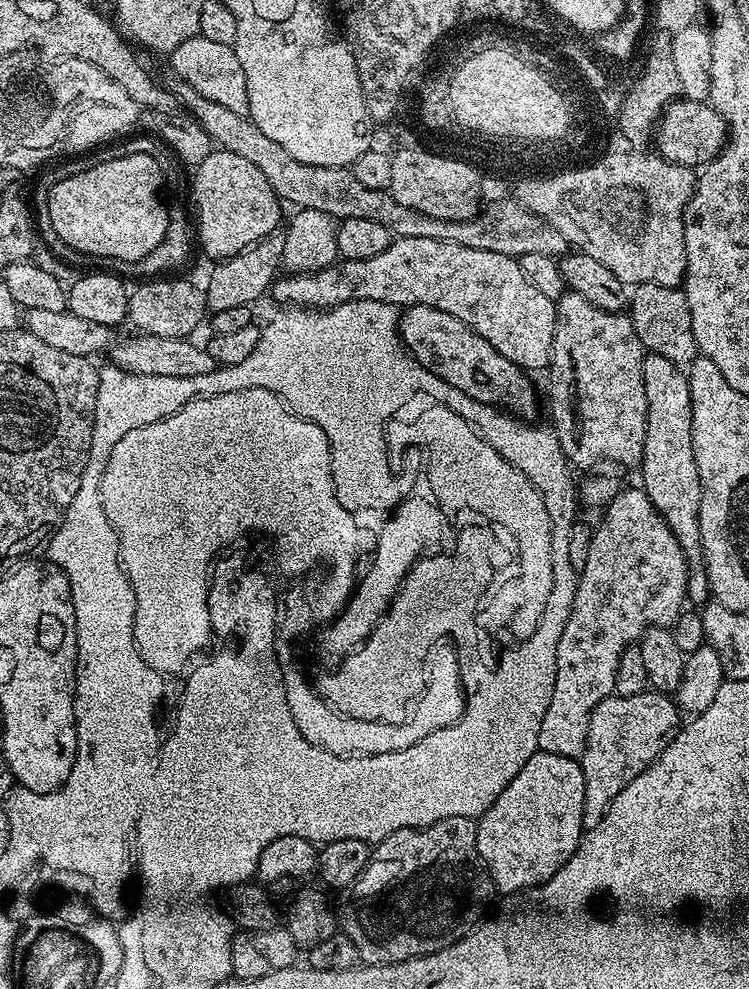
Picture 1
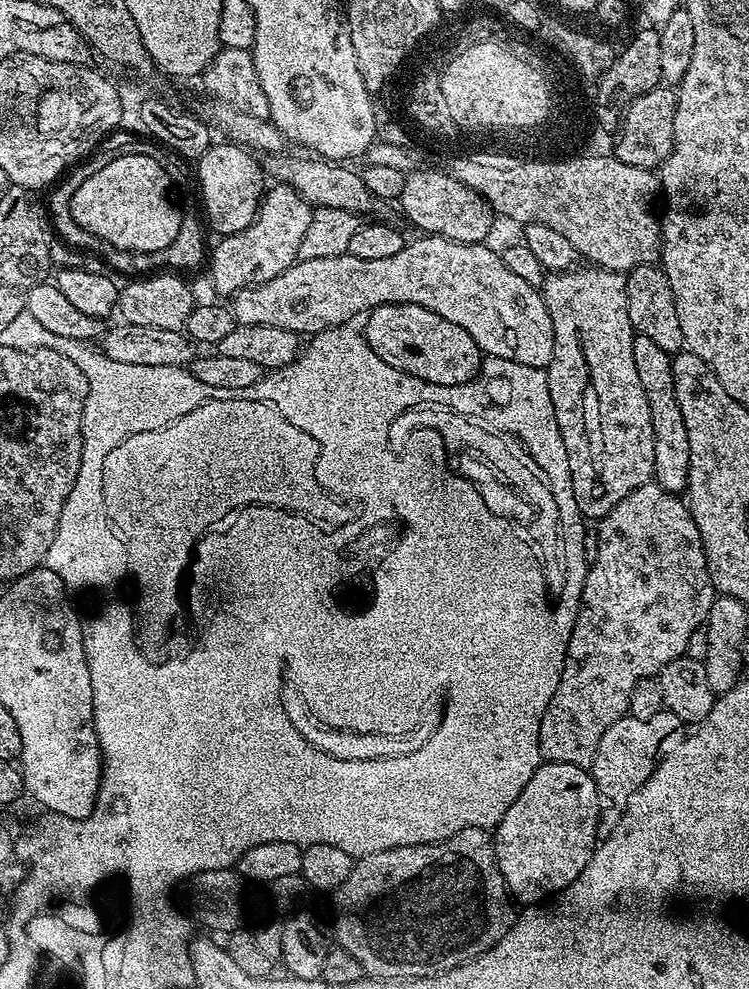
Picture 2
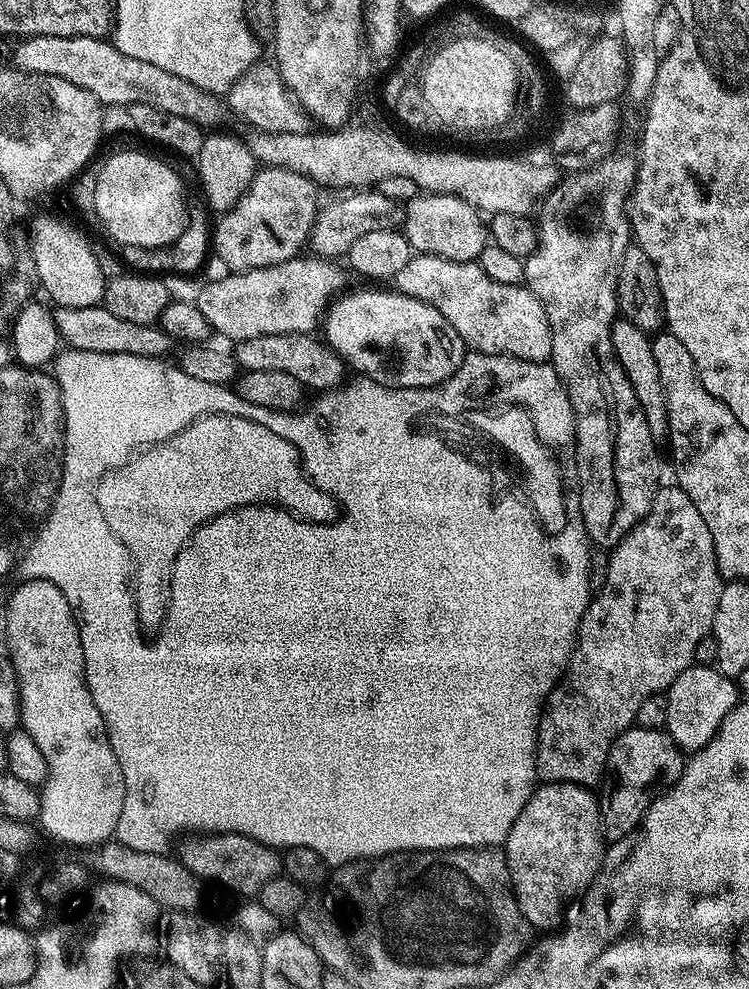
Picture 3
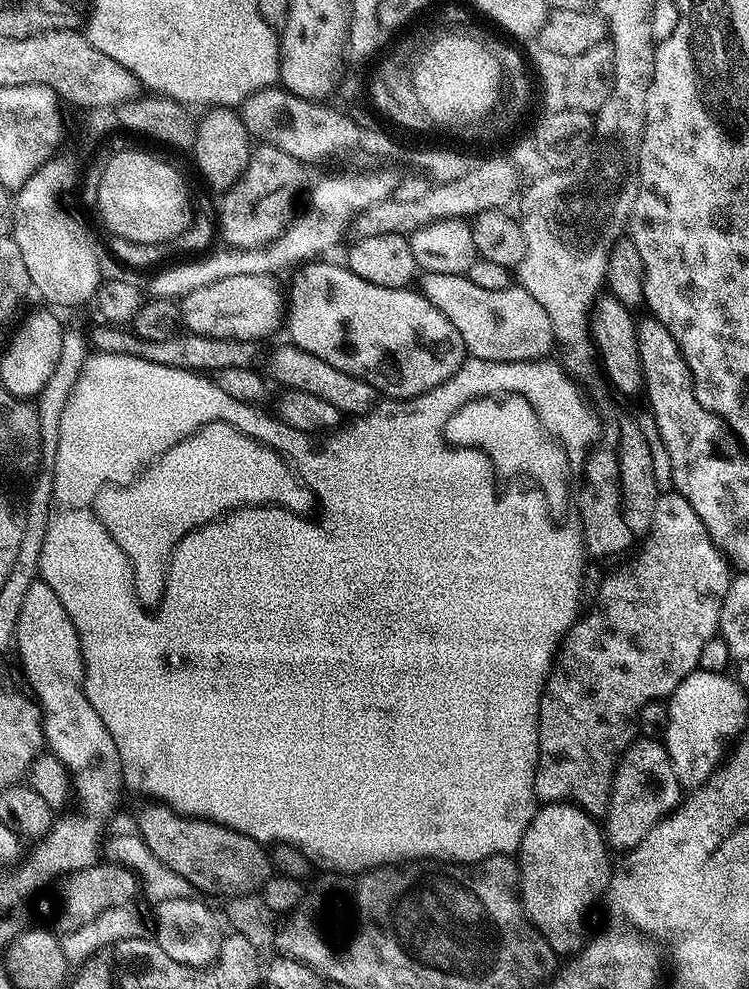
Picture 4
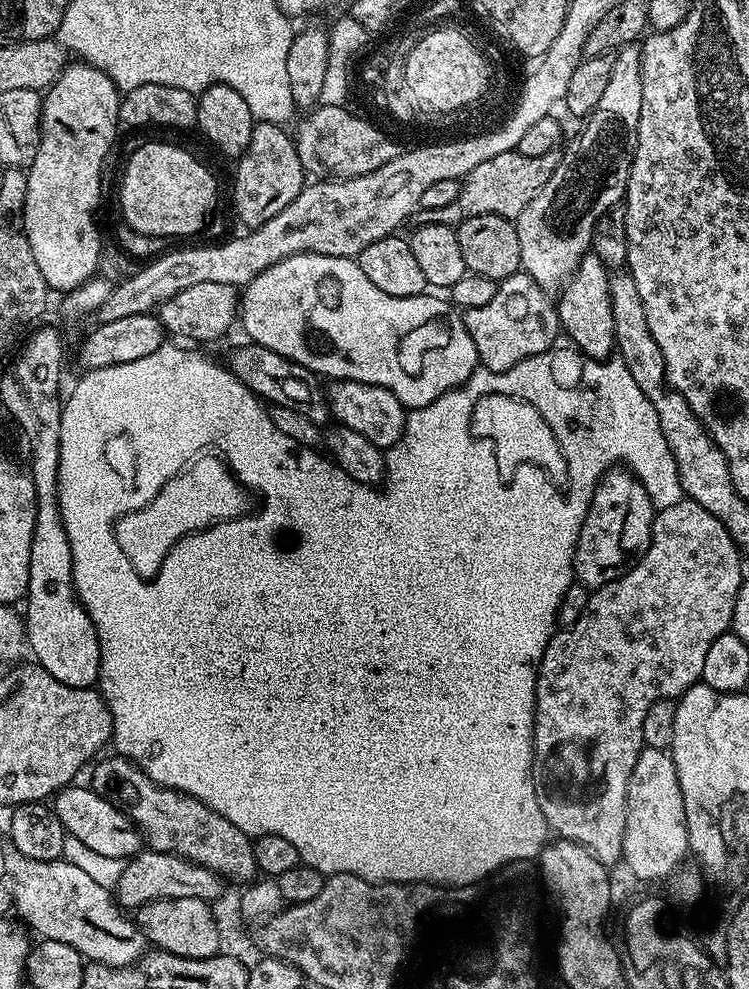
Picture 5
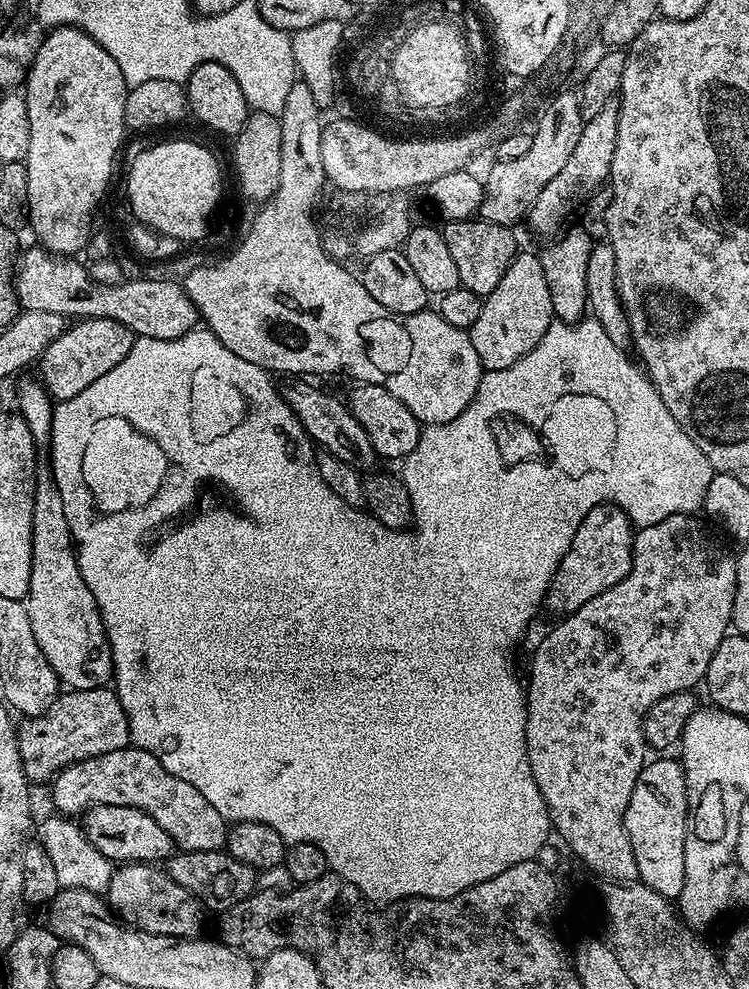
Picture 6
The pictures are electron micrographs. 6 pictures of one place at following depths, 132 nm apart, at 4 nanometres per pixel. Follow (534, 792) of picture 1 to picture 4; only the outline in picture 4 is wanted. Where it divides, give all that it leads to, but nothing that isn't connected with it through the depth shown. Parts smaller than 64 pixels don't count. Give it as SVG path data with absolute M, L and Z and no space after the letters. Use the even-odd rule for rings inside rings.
M548 802L537 807L530 826L526 826L526 834L518 849L518 867L520 870L520 901L524 903L524 915L532 921L532 925L547 938L557 954L575 954L584 947L584 915L592 908L592 903L599 901L604 895L608 881L614 871L614 863L608 857L610 845L605 833L596 825L597 817L584 811L579 804L571 802Z

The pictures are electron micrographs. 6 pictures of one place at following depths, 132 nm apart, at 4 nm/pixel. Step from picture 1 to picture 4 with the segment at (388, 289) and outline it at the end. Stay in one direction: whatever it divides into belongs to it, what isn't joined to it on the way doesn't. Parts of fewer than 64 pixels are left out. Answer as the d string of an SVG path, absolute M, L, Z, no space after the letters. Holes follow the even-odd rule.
M432 272L424 280L422 291L443 313L454 322L458 334L462 334L464 347L477 360L538 360L549 355L554 348L550 320L538 302L521 286L509 286L500 290L483 289L475 285L467 275L456 272ZM238 274L218 278L202 290L179 301L182 324L189 332L209 336L215 340L251 340L260 342L276 327L281 327L286 316L286 292L280 289L275 275Z

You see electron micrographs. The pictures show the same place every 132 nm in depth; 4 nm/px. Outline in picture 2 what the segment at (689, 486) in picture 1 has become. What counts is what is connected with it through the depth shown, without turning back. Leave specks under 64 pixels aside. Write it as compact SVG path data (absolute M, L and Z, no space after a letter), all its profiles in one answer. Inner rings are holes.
M643 338L635 341L634 361L638 366L638 378L642 378L642 386L648 395L654 426L654 470L655 483L661 484L667 492L683 493L688 487L688 471L690 470L690 442L686 438L686 422L682 422L682 410L678 406L678 398L672 392L672 356L666 350L658 350L654 342Z

